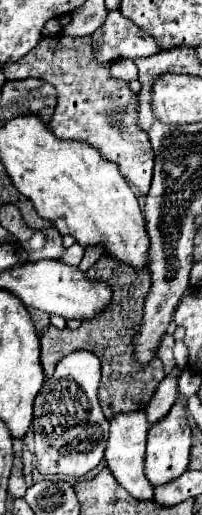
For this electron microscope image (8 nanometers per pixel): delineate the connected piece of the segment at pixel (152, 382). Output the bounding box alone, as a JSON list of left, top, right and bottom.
[41,254,163,420]

